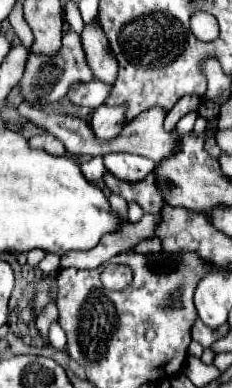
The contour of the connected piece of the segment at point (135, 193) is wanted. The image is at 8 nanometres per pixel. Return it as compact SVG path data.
M149 172L149 176L145 176L145 180L139 180L133 184L125 184L109 174L105 174L103 178L105 178L105 184L111 192L123 196L127 202L137 202L145 212L157 214L161 210L163 198L161 198L161 192L157 190L153 172Z

